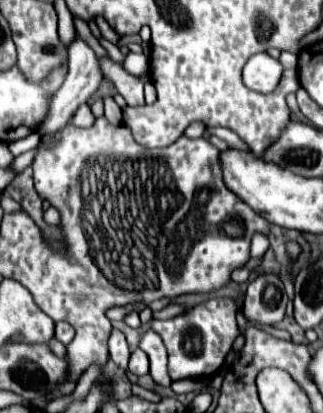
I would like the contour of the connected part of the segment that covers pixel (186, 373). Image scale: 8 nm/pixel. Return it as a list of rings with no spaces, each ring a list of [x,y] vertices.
[[[215,298],[203,302],[195,308],[189,308],[185,314],[171,320],[151,320],[151,330],[157,332],[169,352],[169,376],[173,380],[183,378],[205,378],[219,370],[225,356],[229,354],[235,338],[239,336],[237,328],[237,306],[229,298]]]

